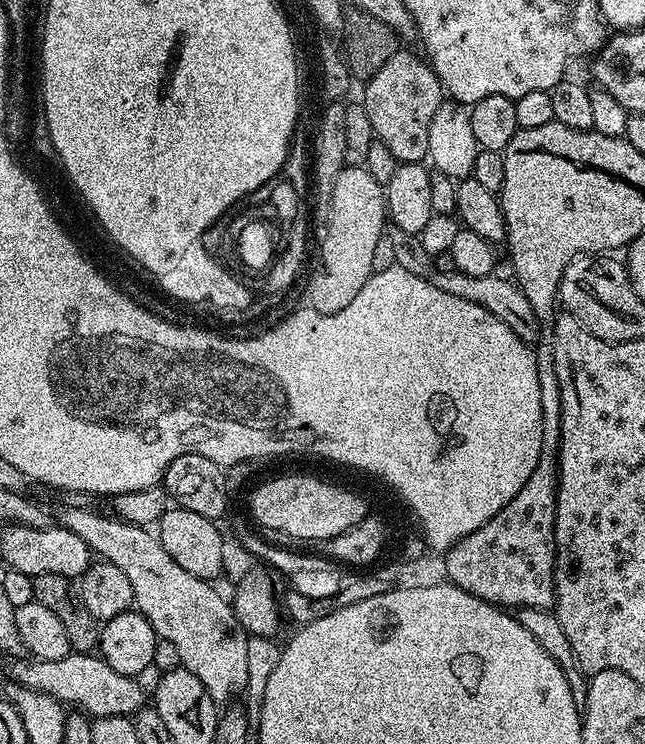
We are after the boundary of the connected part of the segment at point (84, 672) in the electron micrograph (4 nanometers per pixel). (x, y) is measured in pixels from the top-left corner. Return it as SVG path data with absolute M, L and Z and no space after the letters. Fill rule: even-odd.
M87 652L68 653L66 658L38 660L16 658L11 661L12 676L17 685L42 694L50 694L65 706L71 706L89 717L126 716L135 717L137 710L145 707L144 688L139 679L118 674L103 658Z

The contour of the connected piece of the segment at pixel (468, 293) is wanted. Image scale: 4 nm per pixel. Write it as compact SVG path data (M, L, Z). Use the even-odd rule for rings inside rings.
M392 224L387 227L386 236L392 244L395 267L407 270L410 274L415 274L423 280L431 280L434 286L438 286L438 290L446 290L446 294L450 294L454 298L466 298L466 302L474 302L478 306L490 310L490 314L494 314L494 318L506 322L506 326L510 326L510 330L514 330L516 337L526 341L529 346L535 345L539 341L540 323L534 314L534 306L530 306L529 299L526 298L526 294L522 294L515 279L509 278L507 275L505 275L506 277L500 276L501 274L470 278L470 274L462 274L457 271L451 272L447 276L436 268L435 257L427 254L417 233L404 231L401 227Z

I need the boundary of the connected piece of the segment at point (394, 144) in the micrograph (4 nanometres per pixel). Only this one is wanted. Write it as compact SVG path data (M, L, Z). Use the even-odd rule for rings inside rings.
M398 50L390 62L386 62L386 66L382 66L382 70L378 70L378 74L374 74L363 85L362 103L366 114L370 114L370 126L376 140L384 143L401 164L419 164L429 159L427 143L430 120L446 96L431 64L427 59L417 56Z

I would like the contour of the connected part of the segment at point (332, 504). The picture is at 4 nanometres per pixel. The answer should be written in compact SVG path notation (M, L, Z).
M276 476L252 492L252 516L261 524L259 527L296 540L329 540L342 530L350 530L350 526L358 526L369 512L367 502L358 493L316 476Z

